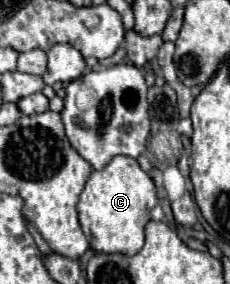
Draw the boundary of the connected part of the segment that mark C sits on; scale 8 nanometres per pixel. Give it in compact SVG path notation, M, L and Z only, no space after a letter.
M116 155L104 169L92 171L78 201L80 225L90 247L96 253L138 253L144 245L144 227L150 221L150 211L156 201L154 181L132 157Z

